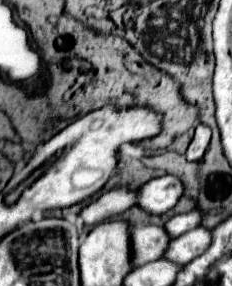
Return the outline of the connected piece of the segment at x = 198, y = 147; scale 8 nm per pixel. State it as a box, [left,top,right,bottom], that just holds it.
[185,124,211,162]

